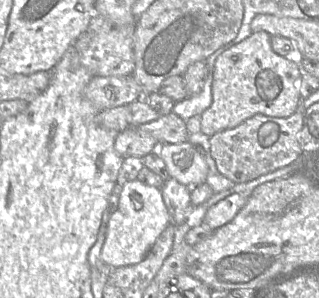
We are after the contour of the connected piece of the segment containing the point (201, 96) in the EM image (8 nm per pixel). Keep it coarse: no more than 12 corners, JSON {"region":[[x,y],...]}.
{"region":[[205,62],[208,76],[200,93],[175,102],[172,112],[187,120],[200,116],[212,103],[214,64]]}

